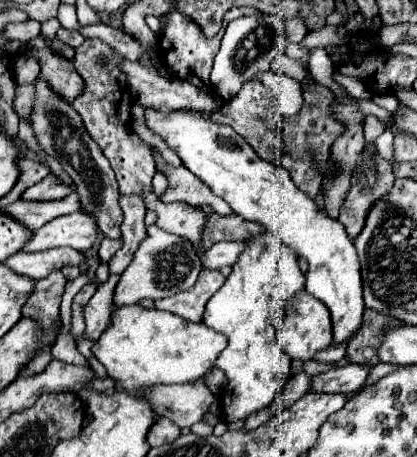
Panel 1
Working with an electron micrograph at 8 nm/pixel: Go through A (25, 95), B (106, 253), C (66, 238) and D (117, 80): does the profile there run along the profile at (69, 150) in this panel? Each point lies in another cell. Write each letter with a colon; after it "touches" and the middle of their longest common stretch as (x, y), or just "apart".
A: touches (33, 101)
B: touches (113, 237)
C: touches (95, 218)
D: touches (97, 146)

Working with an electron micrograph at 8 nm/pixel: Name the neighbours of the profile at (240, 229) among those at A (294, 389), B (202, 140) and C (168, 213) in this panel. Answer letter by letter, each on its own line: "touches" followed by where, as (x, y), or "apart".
A: apart
B: touches (250, 220)
C: touches (202, 230)

